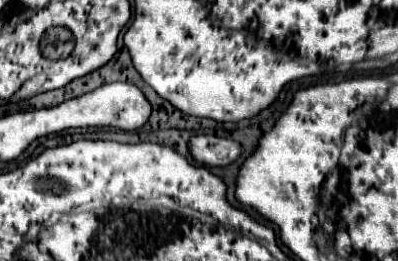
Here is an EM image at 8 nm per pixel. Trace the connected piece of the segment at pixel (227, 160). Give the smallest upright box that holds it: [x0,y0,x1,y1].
[189,135,243,167]

